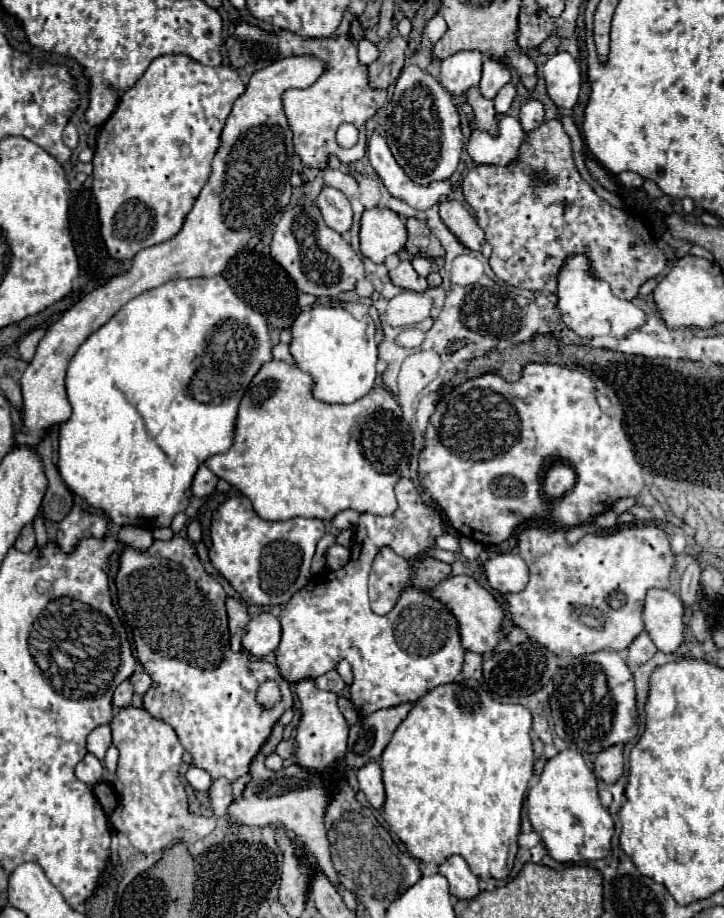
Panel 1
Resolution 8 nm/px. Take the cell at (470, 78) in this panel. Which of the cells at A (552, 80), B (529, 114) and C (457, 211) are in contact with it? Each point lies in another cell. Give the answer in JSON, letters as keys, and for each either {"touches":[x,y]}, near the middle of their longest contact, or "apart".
{"A":"apart","B":"apart","C":"apart"}

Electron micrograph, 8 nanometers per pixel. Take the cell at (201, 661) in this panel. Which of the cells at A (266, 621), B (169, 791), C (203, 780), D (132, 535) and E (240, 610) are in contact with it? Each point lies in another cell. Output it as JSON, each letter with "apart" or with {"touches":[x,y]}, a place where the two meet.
{"A":{"touches":[251,654]},"B":{"touches":[165,723]},"C":{"touches":[205,771]},"D":{"touches":[140,549]},"E":{"touches":[228,629]}}

